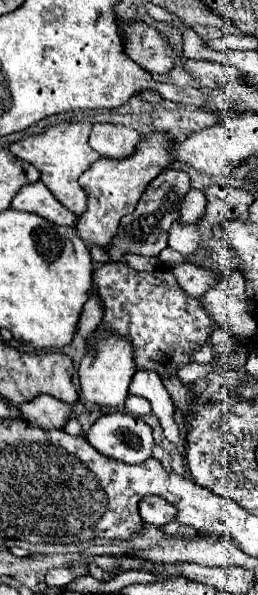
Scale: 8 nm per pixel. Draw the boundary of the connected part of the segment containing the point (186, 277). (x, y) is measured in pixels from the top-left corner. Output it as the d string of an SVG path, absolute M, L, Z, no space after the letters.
M190 262L172 268L172 274L176 276L180 288L184 288L188 296L196 296L196 298L200 298L206 290L214 288L220 282L220 278L216 278L212 272L204 272L200 266L194 266Z

